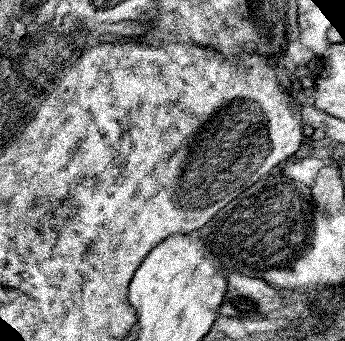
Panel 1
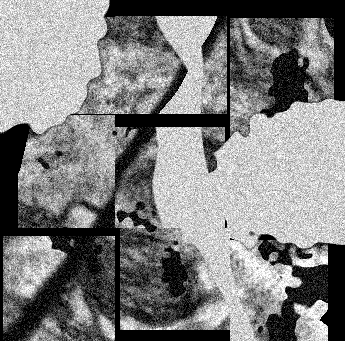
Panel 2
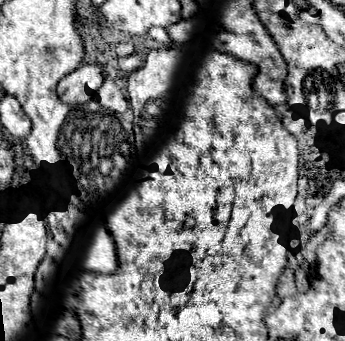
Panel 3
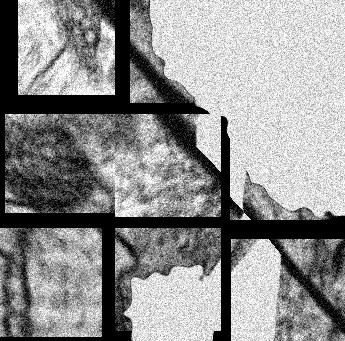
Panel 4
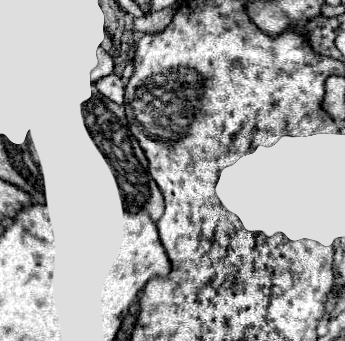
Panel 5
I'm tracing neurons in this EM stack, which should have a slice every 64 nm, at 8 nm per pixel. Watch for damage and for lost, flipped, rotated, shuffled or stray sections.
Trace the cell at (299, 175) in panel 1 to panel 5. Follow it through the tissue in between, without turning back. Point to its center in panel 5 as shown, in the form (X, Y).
(112, 87)

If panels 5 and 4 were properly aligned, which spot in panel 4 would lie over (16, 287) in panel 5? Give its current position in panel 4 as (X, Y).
(55, 326)

